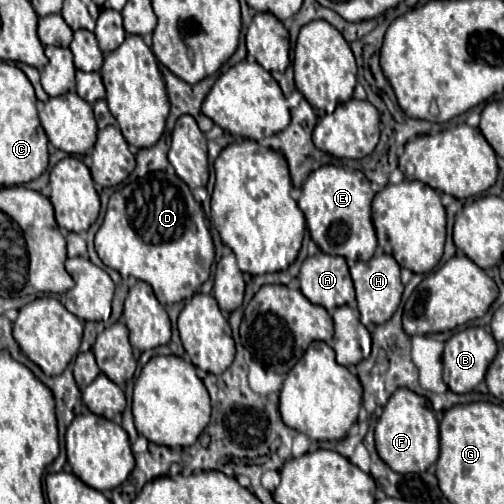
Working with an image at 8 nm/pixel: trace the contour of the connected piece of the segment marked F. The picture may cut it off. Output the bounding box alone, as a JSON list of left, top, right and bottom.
[376,388,438,474]

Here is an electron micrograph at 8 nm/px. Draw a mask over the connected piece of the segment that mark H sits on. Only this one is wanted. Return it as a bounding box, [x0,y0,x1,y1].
[350,254,404,326]

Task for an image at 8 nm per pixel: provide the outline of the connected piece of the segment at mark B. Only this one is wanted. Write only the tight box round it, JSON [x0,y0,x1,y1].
[444,328,496,394]

